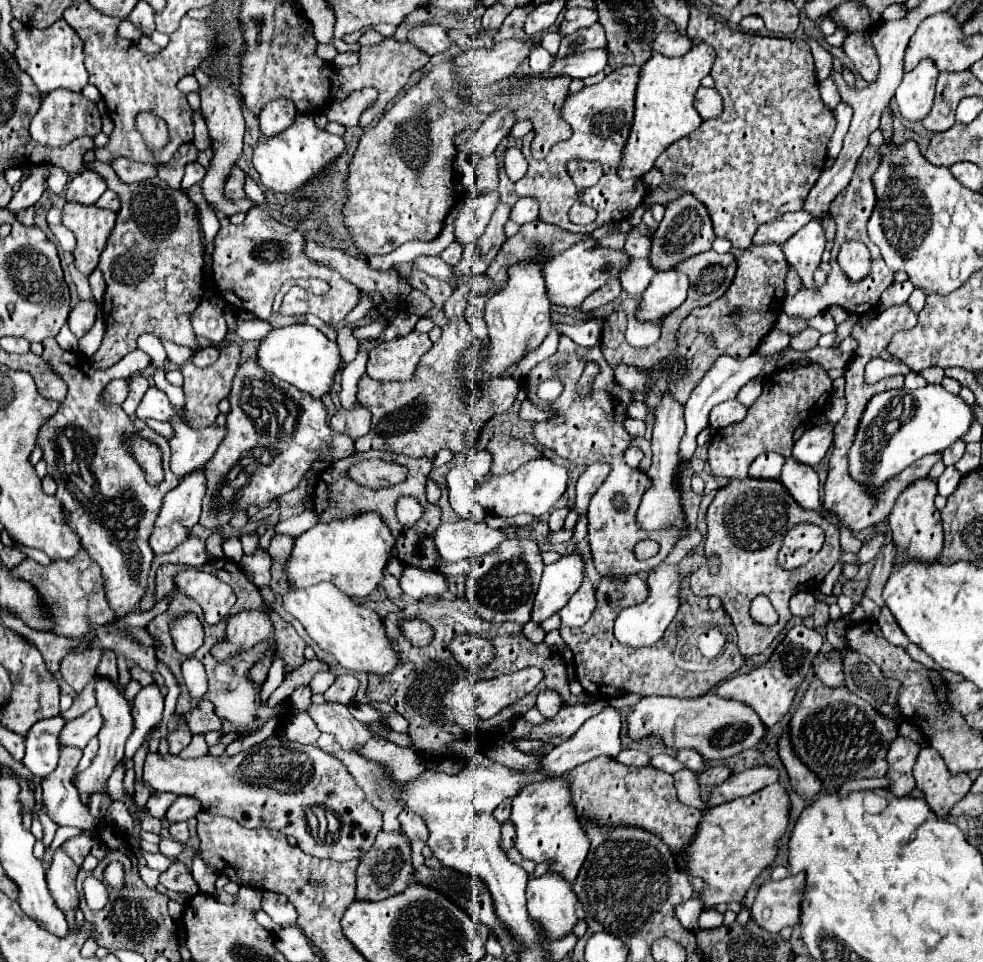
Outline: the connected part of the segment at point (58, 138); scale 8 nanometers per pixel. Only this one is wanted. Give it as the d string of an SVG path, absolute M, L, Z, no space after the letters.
M55 89L55 91L51 91L51 95L47 95L47 99L43 99L41 109L33 117L29 131L35 141L39 141L43 145L51 145L51 147L61 147L81 135L95 137L101 131L101 117L99 117L97 105L93 101L85 99L83 93Z

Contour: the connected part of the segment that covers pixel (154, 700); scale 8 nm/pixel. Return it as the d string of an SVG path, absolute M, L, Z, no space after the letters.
M151 683L145 685L133 699L133 719L135 719L135 731L131 733L131 739L126 742L124 766L129 759L132 759L147 733L161 723L161 713L163 713L163 695L159 691L159 685Z

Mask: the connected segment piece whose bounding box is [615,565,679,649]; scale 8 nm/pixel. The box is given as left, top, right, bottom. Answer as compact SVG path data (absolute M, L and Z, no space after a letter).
M659 565L647 579L647 585L651 589L649 597L633 607L627 607L619 613L619 617L615 619L615 637L619 643L627 645L627 647L649 647L653 643L657 643L665 629L669 627L669 623L673 621L677 609L679 609L679 573L677 573L677 565Z

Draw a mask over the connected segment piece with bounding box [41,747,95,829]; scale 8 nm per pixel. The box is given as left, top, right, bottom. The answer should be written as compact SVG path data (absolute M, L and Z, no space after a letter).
M61 747L61 757L57 769L41 781L43 801L47 813L59 825L73 825L79 829L93 829L93 821L89 809L81 805L77 789L71 785L73 771L81 759L81 749Z

